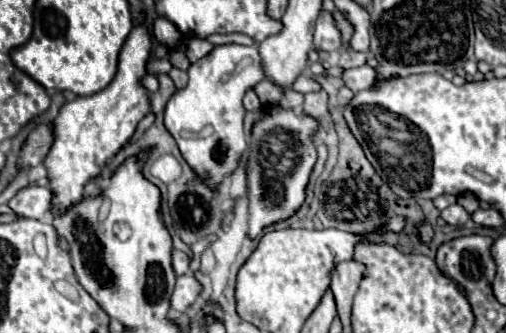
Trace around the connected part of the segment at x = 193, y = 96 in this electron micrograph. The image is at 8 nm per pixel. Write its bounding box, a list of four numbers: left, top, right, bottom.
[165,45,267,191]

